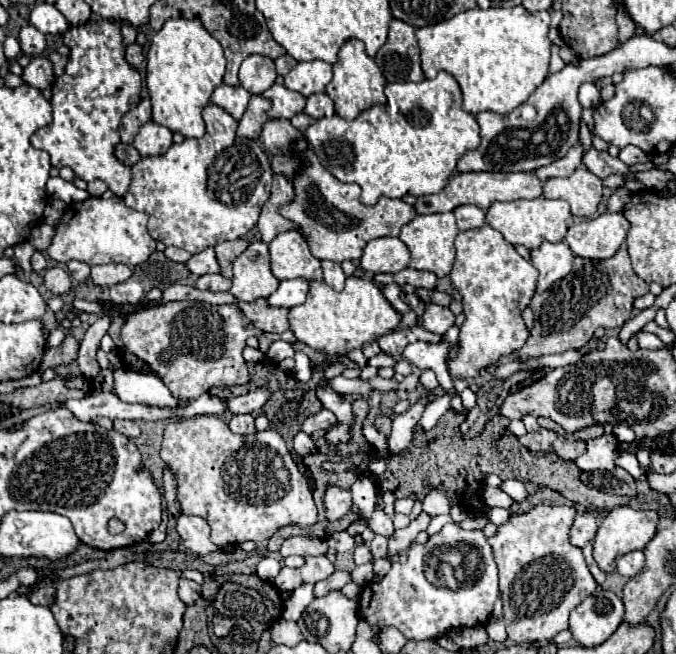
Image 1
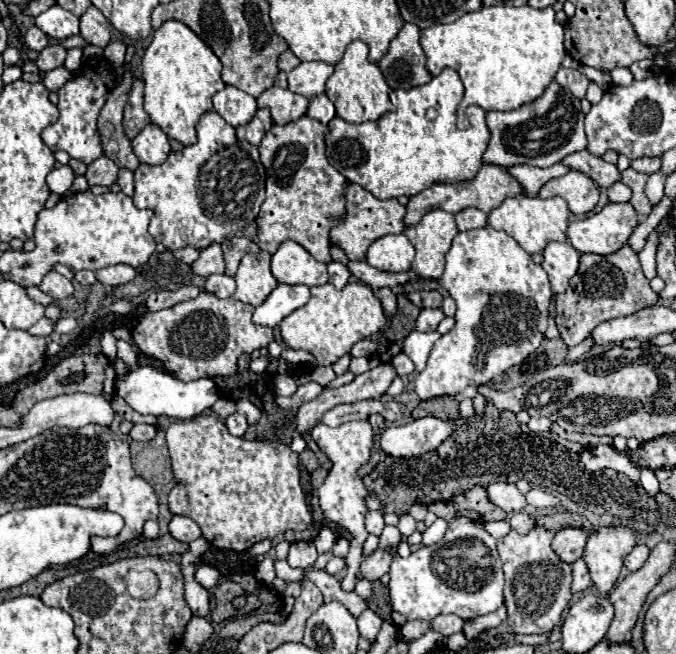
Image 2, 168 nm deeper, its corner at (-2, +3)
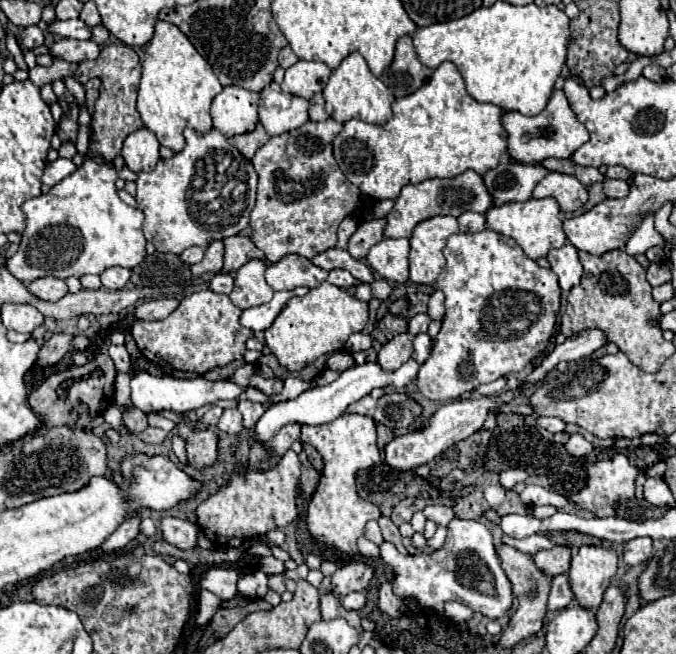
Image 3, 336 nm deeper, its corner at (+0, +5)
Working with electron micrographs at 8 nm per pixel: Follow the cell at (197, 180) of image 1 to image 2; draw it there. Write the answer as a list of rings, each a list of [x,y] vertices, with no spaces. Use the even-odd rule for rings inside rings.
[[[208,111],[198,121],[198,141],[194,145],[186,145],[182,151],[170,153],[162,165],[146,165],[142,163],[134,171],[134,205],[138,209],[152,209],[154,217],[150,221],[150,235],[156,243],[162,243],[166,249],[206,249],[212,243],[222,243],[240,233],[246,225],[250,225],[264,201],[264,183],[266,171],[260,161],[258,147],[248,141],[238,141],[236,129],[226,123],[216,111]]]

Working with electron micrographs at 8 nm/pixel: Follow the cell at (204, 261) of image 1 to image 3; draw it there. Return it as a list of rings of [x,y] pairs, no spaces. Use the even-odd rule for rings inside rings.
[[[214,241],[210,243],[210,247],[206,249],[206,255],[202,259],[202,263],[192,265],[192,275],[200,277],[206,271],[222,271],[222,261],[224,261],[224,243],[222,241]]]

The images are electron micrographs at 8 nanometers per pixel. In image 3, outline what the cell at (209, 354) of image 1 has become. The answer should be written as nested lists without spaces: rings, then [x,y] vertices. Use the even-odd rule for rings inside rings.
[[[212,289],[196,291],[184,297],[176,311],[162,321],[136,321],[134,341],[142,355],[154,361],[166,375],[180,379],[200,377],[214,367],[224,367],[230,361],[242,359],[246,353],[246,339],[252,331],[238,323],[242,311],[230,301],[228,295],[214,293]]]

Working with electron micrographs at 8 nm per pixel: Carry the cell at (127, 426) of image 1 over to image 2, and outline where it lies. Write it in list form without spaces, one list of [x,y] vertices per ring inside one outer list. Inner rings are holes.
[[[134,425],[130,431],[130,437],[136,441],[150,441],[156,435],[154,425]]]

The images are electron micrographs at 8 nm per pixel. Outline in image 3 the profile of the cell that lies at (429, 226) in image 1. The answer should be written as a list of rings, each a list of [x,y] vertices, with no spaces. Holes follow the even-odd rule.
[[[432,217],[416,225],[410,239],[409,281],[432,285],[446,265],[442,249],[450,235],[458,233],[454,217]]]

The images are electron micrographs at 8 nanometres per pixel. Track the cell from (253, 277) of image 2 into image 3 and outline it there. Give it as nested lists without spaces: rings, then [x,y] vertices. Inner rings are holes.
[[[252,259],[250,263],[246,263],[236,271],[234,291],[230,293],[230,299],[236,307],[250,309],[250,307],[264,305],[272,299],[274,289],[266,283],[264,271],[266,267],[258,259]]]

